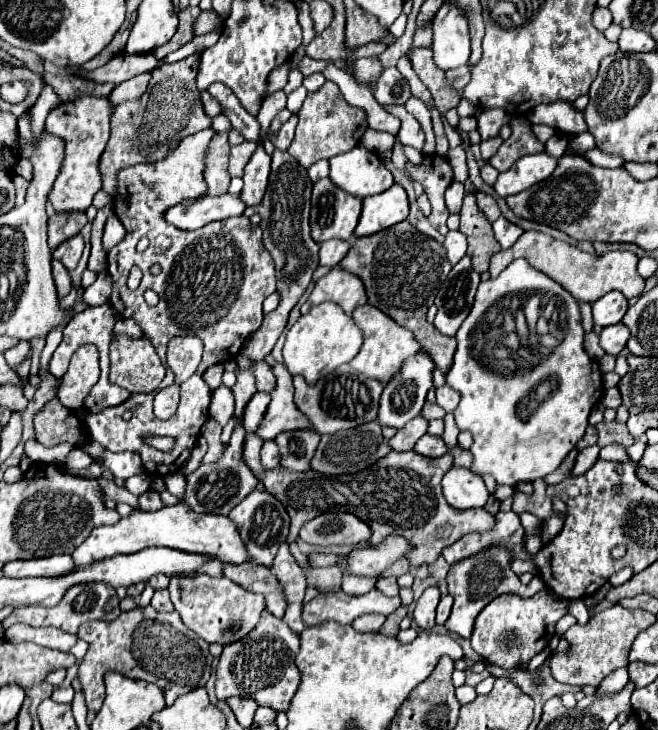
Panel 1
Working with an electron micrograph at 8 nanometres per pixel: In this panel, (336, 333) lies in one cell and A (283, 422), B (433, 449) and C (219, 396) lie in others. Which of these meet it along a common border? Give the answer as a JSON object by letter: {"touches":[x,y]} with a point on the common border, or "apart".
{"A":{"touches":[287,369]},"B":"apart","C":"apart"}

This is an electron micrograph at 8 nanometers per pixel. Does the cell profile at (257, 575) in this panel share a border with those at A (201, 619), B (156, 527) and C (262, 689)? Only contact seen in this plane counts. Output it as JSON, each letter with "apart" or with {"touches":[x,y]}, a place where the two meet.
{"A":{"touches":[246,588]},"B":{"touches":[235,563]},"C":{"touches":[272,614]}}

